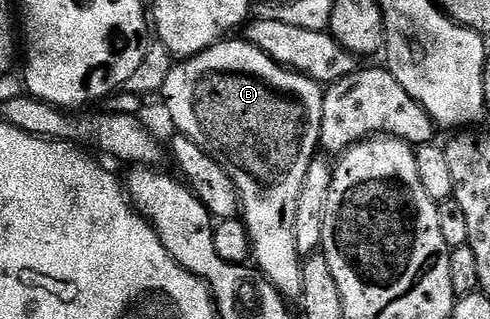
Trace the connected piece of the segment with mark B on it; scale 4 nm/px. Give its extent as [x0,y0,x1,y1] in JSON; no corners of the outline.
[162,40,323,300]

